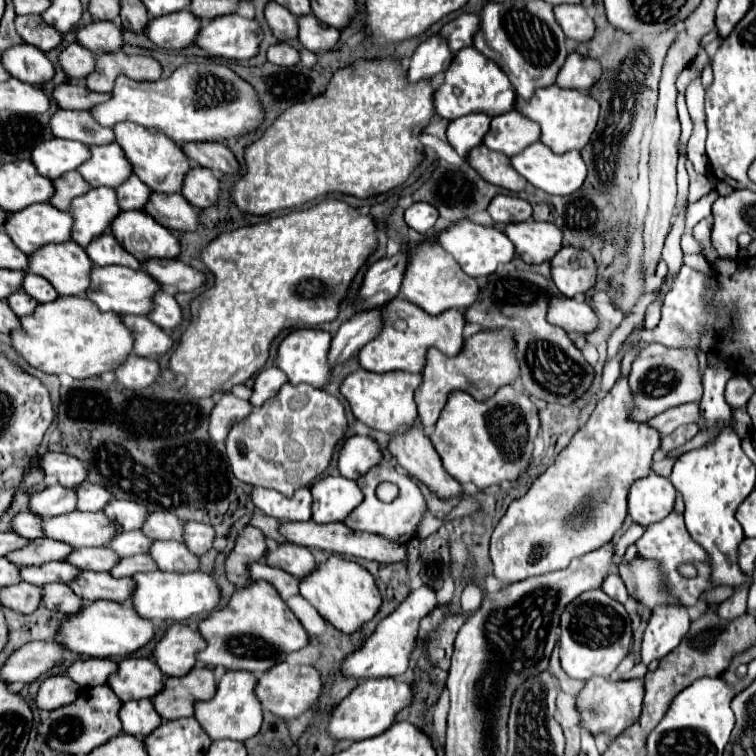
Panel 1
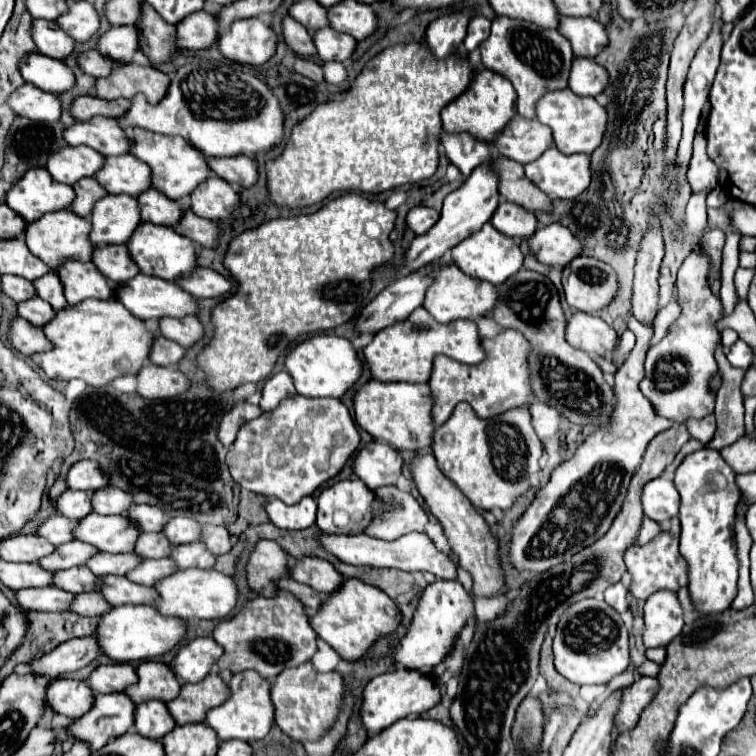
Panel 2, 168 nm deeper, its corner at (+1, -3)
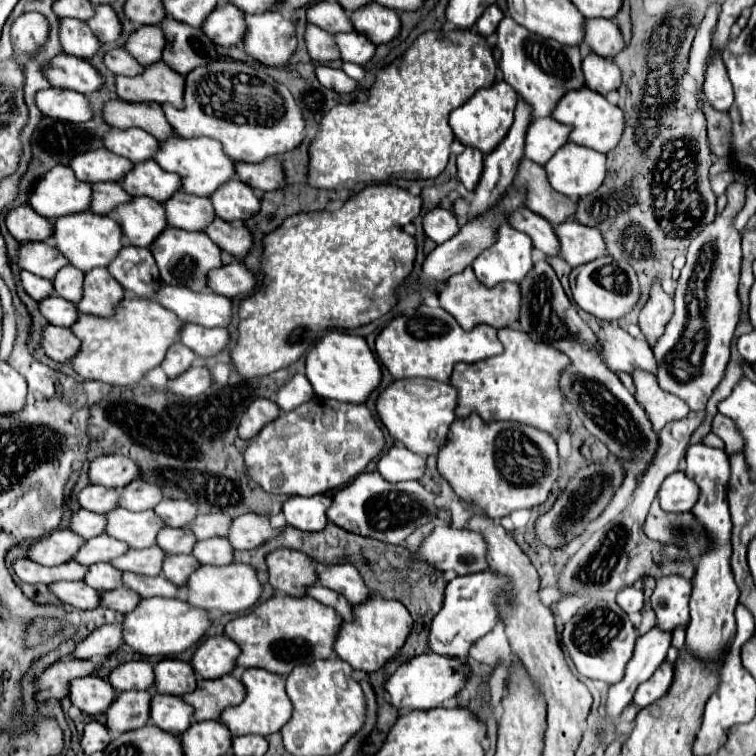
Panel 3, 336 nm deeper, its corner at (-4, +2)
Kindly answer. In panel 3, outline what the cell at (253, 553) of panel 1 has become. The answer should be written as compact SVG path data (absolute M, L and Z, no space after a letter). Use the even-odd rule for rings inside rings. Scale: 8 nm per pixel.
M276 549L266 557L268 565L268 583L280 595L302 597L306 595L306 587L316 583L316 569L312 567L312 559L308 559L300 551L292 549Z

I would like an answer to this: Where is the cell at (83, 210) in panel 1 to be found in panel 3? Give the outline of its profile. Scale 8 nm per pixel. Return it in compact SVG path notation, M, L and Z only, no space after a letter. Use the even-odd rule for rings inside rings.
M132 197L128 203L116 205L114 217L122 235L136 247L148 247L168 225L164 205L150 197Z

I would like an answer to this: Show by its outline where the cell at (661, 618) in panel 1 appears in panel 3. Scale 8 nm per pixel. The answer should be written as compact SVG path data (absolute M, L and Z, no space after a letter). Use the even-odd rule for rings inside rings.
M680 575L660 577L656 581L654 593L650 597L652 609L656 613L656 627L660 631L674 631L678 627L688 625L688 597L690 597L690 581Z

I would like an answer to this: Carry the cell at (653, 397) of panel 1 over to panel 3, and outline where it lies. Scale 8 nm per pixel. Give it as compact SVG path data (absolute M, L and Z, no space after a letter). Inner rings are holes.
M732 183L726 189L728 205L706 229L692 239L686 265L676 287L676 311L666 325L664 335L652 347L658 369L658 385L688 403L690 411L704 411L706 401L726 375L730 361L730 341L740 319L738 279L740 279L740 233L732 227L734 217L744 207L746 187ZM692 307L692 319L690 309Z

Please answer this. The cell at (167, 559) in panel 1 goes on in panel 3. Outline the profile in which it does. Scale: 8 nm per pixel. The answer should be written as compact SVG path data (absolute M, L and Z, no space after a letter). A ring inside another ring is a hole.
M210 537L210 539L198 541L198 543L194 545L192 555L194 555L200 563L228 565L228 563L232 563L234 549L228 545L228 541L226 541L224 537Z

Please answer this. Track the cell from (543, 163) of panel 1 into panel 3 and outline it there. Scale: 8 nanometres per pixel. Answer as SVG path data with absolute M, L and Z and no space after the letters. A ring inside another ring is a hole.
M566 143L544 165L550 185L570 197L578 199L594 193L606 175L606 155L594 149Z

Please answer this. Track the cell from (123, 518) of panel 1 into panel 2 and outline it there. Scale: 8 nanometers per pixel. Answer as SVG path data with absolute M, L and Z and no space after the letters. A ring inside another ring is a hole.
M133 506L129 516L137 522L141 532L163 532L163 526L171 520L169 514L163 514L159 506Z

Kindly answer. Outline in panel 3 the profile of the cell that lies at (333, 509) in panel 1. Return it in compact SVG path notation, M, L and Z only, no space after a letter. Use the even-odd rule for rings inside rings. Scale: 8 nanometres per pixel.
M360 473L354 481L342 487L334 497L332 505L328 507L328 519L356 535L372 537L384 543L400 545L404 539L426 521L434 519L438 513L434 495L424 489L418 481L402 481L402 483L388 483L378 473Z

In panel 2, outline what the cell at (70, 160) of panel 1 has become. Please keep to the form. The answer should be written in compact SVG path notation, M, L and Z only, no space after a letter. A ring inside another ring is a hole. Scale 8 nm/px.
M67 146L51 154L47 162L49 174L63 184L75 184L81 178L95 176L103 168L105 156L89 146Z

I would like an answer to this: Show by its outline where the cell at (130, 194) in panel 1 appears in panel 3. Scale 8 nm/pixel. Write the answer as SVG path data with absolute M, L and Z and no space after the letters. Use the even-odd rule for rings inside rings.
M176 191L164 203L164 209L168 225L186 231L202 231L214 219L214 209L208 197L188 195L184 191Z

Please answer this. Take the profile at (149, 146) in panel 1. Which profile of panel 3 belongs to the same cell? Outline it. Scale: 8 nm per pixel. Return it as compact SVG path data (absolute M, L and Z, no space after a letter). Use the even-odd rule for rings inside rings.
M170 135L168 139L158 143L158 151L154 153L154 161L172 173L178 173L182 177L182 189L186 193L198 195L198 197L208 197L222 185L224 181L232 179L234 175L234 161L228 159L228 155L222 151L220 141L210 139L210 137L192 137L192 139L182 139L178 135Z

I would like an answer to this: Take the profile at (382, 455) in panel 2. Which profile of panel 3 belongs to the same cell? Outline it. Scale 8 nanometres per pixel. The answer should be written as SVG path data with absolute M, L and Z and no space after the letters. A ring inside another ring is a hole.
M396 443L376 461L376 471L388 483L420 479L420 475L424 473L424 457L418 453L412 453L402 443L400 445Z

